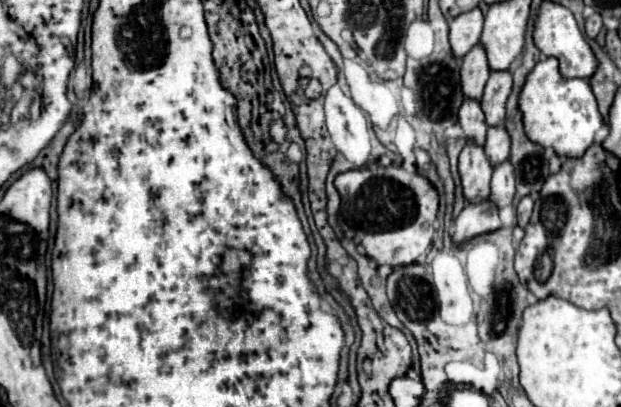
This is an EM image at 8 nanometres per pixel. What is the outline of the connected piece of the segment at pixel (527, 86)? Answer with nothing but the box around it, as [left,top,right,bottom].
[520,57,604,157]

